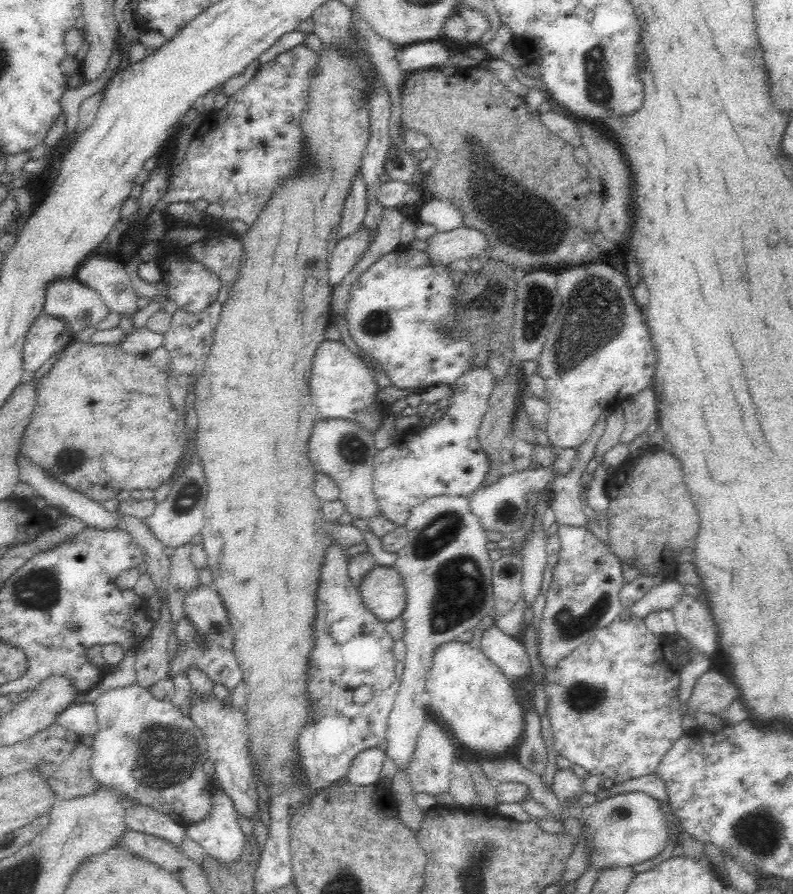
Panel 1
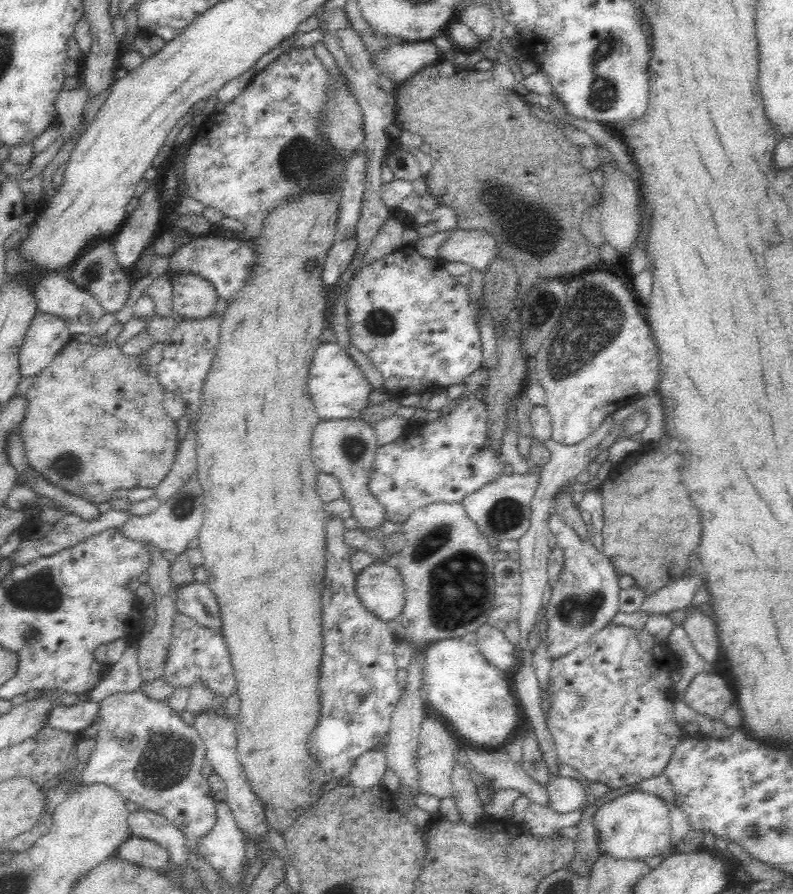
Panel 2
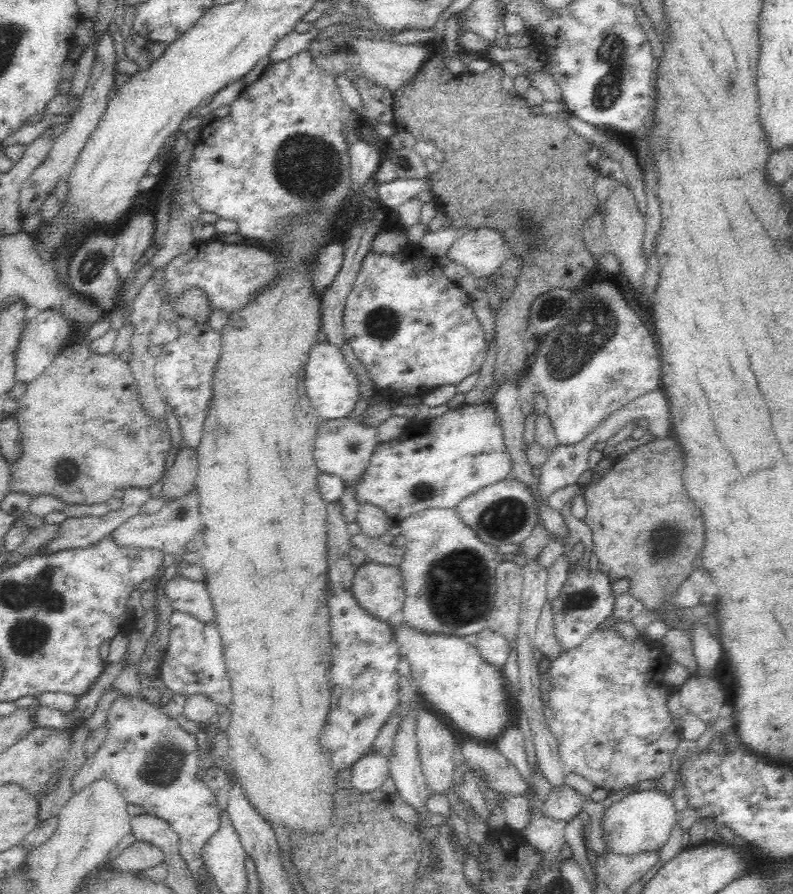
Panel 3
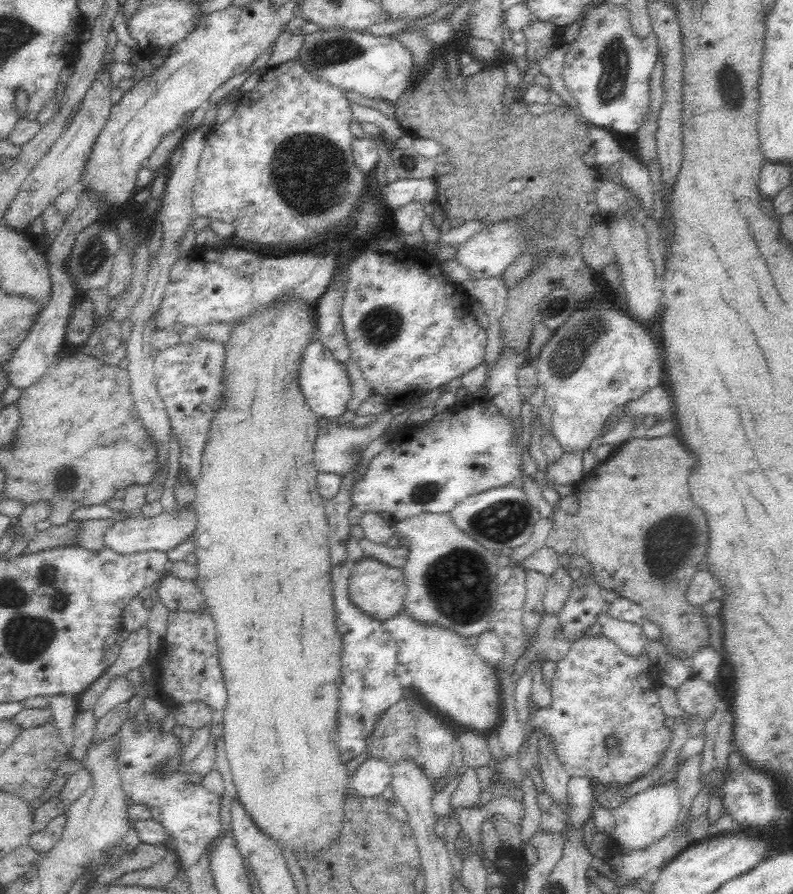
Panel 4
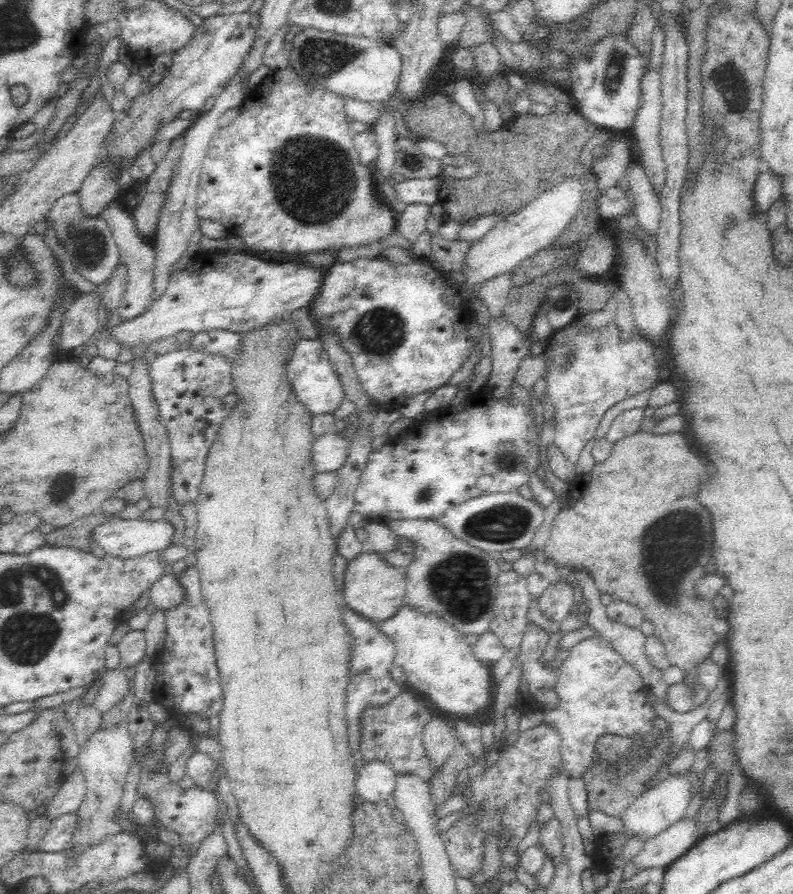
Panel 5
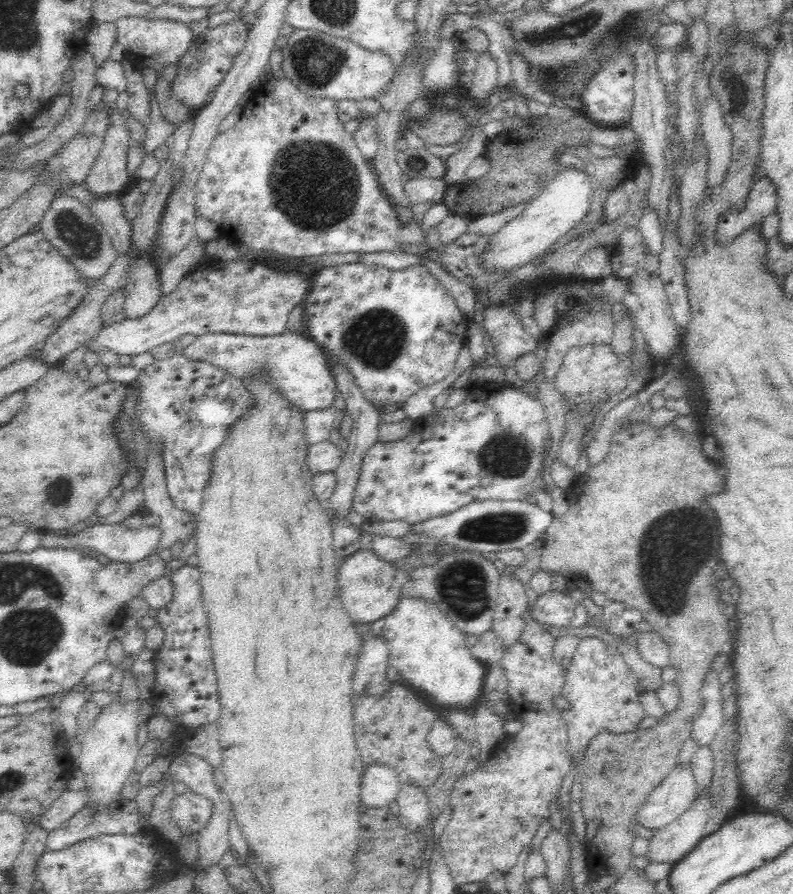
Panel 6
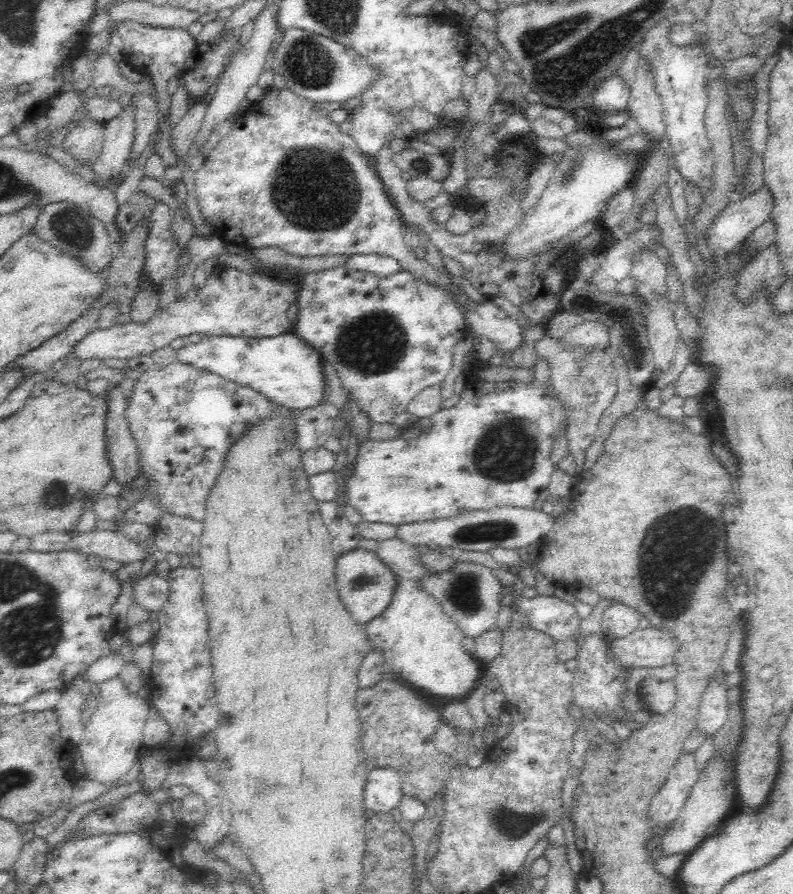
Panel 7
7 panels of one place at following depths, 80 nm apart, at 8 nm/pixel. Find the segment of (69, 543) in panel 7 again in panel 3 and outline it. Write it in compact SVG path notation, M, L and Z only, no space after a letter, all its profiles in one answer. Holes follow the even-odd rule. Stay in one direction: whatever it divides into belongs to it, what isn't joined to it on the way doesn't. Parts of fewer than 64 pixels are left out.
M196 488L184 498L172 499L158 511L152 514L141 512L132 516L112 530L110 537L120 548L153 548L168 555L172 554L176 563L183 561L184 546L191 543L201 528L199 497Z

